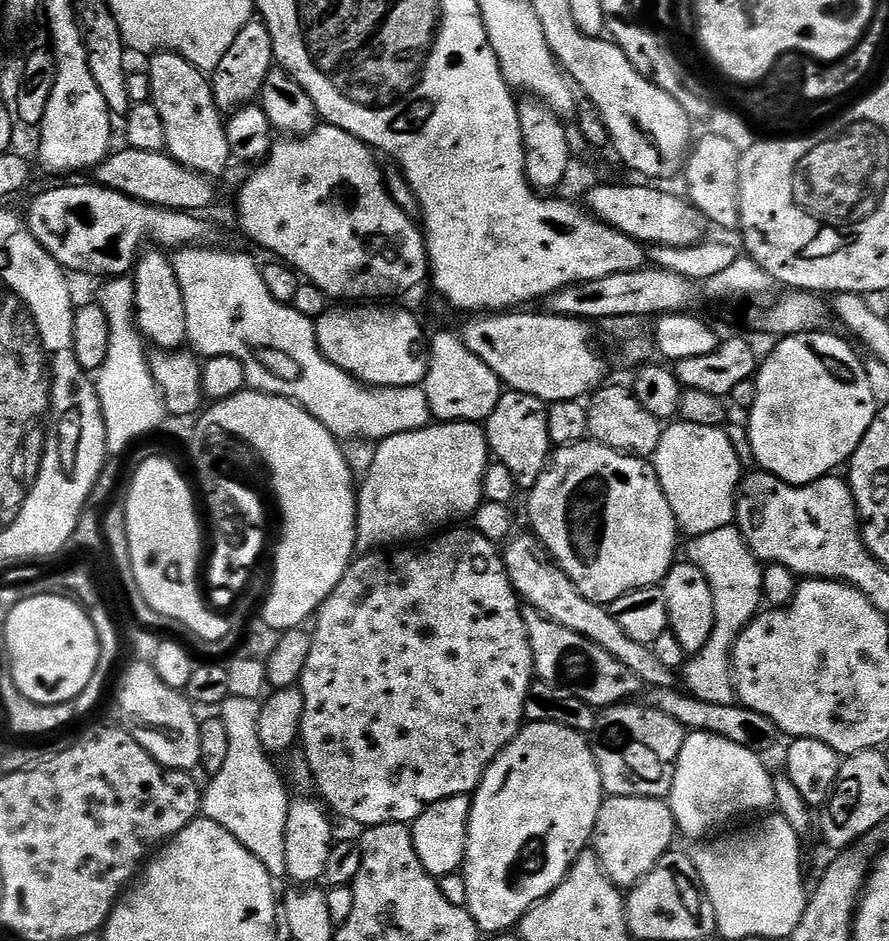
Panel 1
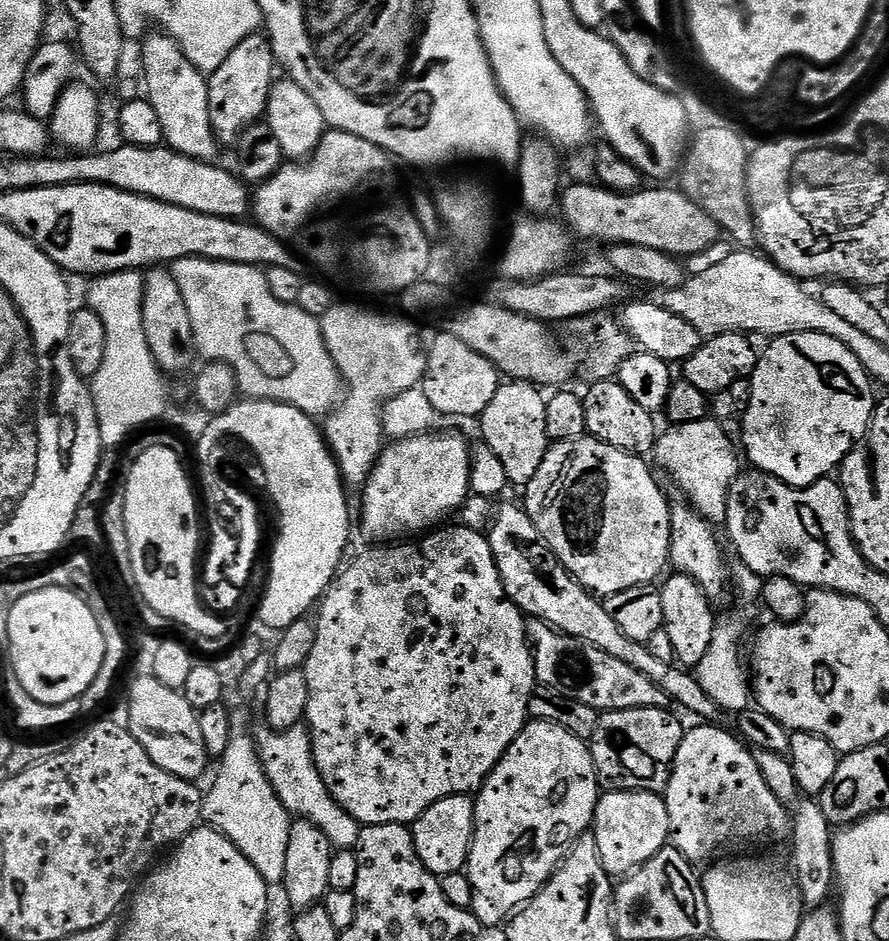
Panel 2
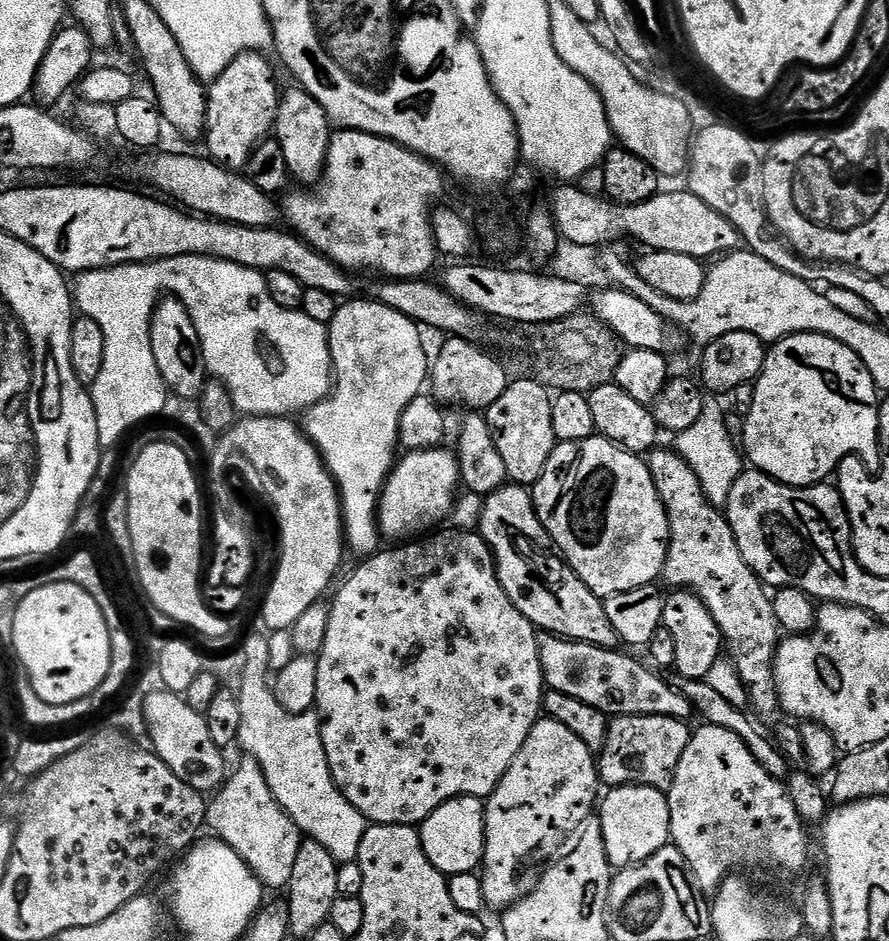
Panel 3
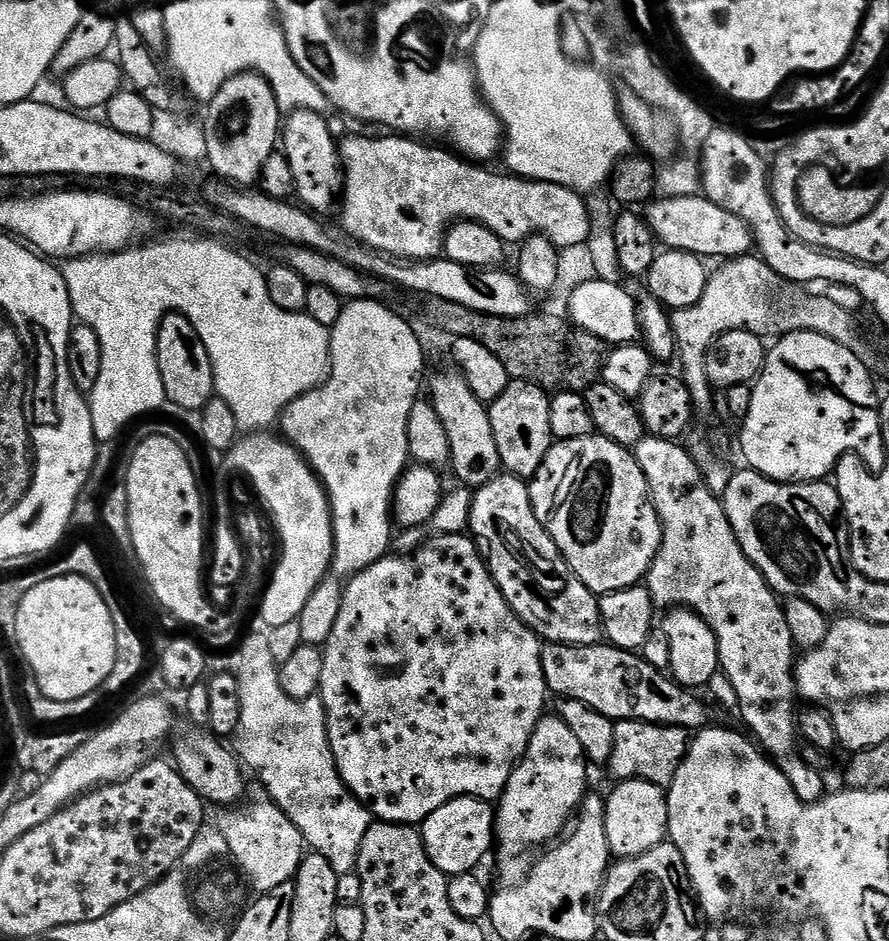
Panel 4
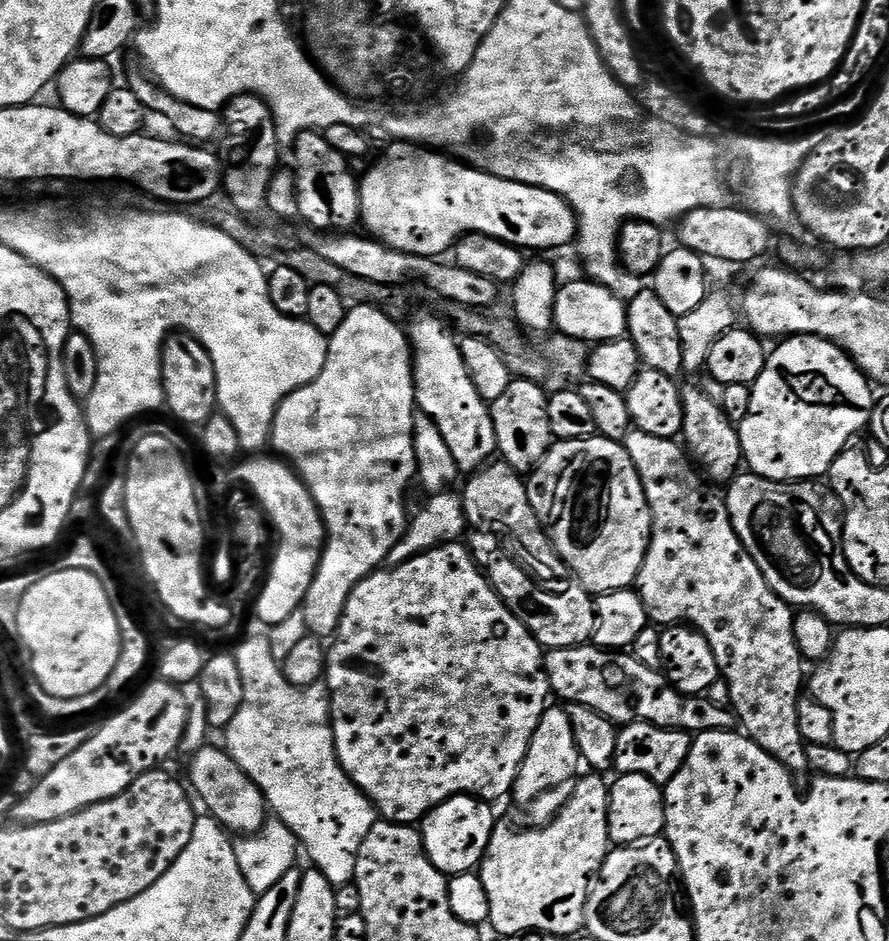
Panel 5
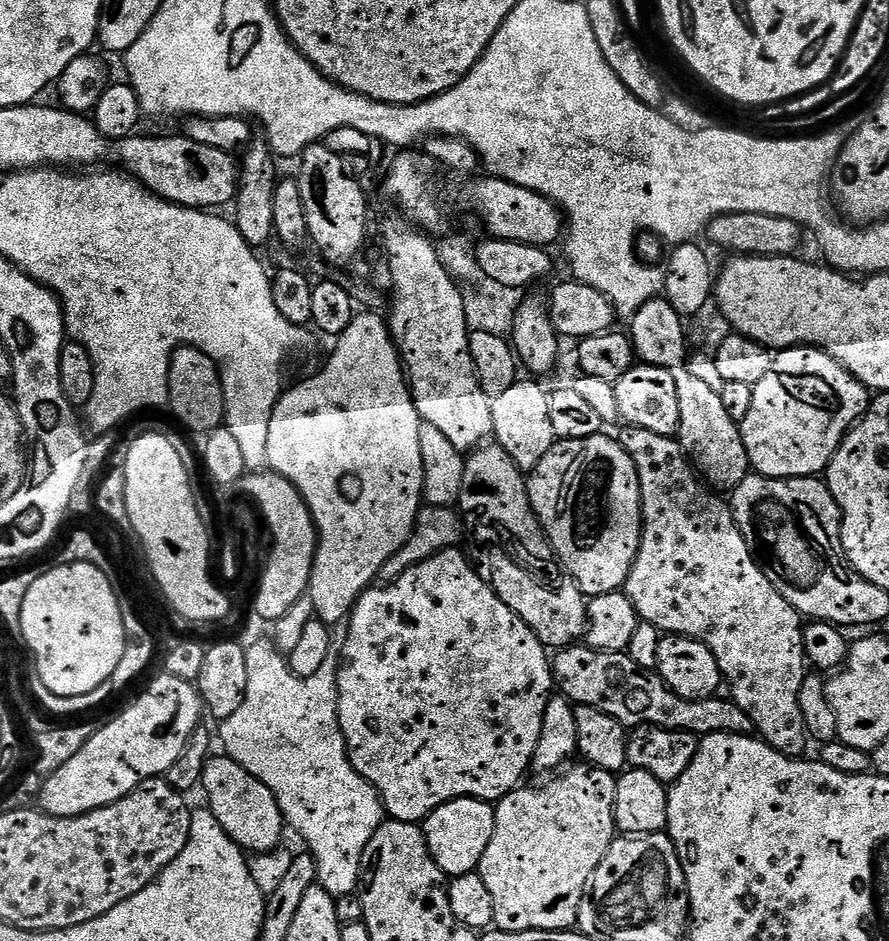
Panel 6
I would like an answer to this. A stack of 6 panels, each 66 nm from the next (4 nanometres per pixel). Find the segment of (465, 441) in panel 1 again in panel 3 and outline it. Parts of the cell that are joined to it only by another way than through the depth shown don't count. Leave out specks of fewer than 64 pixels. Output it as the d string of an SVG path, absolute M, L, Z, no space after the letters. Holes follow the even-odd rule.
M447 447L405 451L392 466L388 481L381 488L376 505L376 524L388 542L408 542L439 529L456 503L460 482L460 461Z

